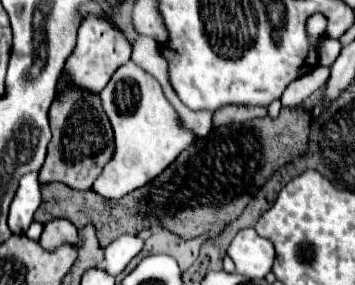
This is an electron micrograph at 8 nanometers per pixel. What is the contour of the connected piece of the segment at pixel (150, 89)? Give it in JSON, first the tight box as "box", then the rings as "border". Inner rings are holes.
{"box":[92,62,194,200],"border":[[[134,62],[122,64],[112,74],[100,100],[114,130],[114,154],[92,186],[92,190],[102,198],[118,200],[154,180],[186,146],[190,146],[190,142],[194,142],[194,136],[180,128],[178,116],[164,98],[158,82]]]}

